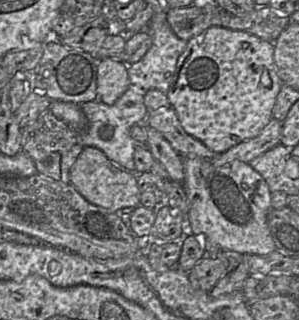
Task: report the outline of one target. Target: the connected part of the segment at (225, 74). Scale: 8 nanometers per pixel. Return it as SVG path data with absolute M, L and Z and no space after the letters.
M212 26L201 34L187 41L184 52L178 58L176 71L173 76L172 85L168 90L167 98L171 107L176 111L178 119L184 130L191 136L200 140L207 148L216 153L223 153L241 142L253 139L258 136L265 126L272 119L273 109L276 104L277 96L283 83L278 76L274 63L274 43L265 41L255 35L241 30L233 30L226 27Z

